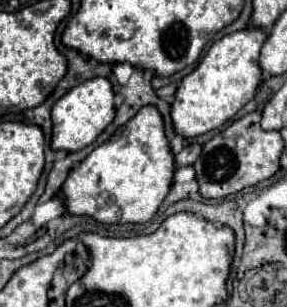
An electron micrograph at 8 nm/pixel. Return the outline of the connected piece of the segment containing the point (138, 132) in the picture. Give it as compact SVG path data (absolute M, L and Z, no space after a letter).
M141 107L141 111L129 119L115 135L93 149L81 163L75 167L67 181L63 183L59 195L65 195L65 207L73 215L89 215L101 223L145 223L149 221L163 199L171 189L171 181L175 175L175 155L165 135L165 123L157 107Z

